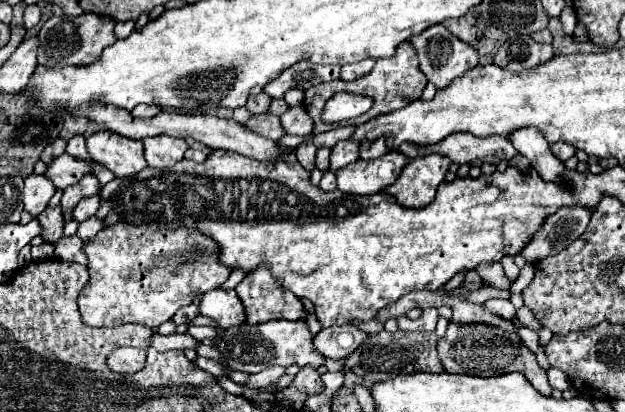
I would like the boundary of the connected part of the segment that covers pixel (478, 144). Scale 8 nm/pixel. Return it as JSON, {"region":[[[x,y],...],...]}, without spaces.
{"region":[[[456,133],[428,147],[418,147],[416,143],[404,143],[404,147],[400,147],[400,153],[408,155],[410,159],[438,153],[438,155],[446,155],[450,161],[458,165],[476,163],[476,161],[498,165],[500,161],[510,161],[516,155],[516,149],[506,137],[500,137],[500,135],[482,139],[470,133]]]}

